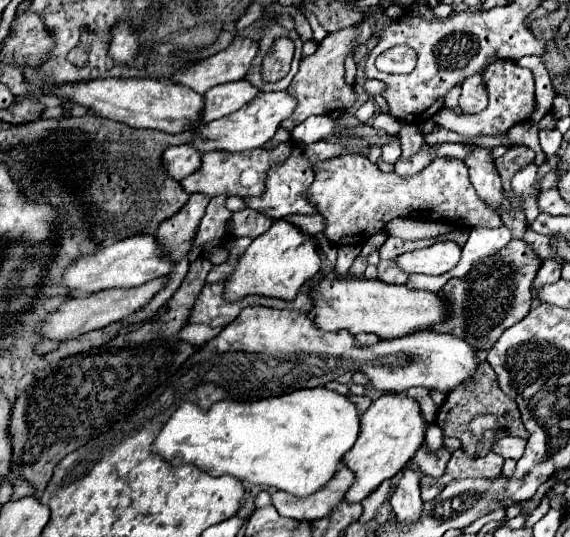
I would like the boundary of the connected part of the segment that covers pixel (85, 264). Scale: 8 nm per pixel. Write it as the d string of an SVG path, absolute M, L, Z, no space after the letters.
M134 235L110 247L104 247L94 255L84 255L72 265L68 265L64 269L64 277L60 285L66 287L72 297L82 298L106 289L138 287L156 277L168 275L170 269L172 263L164 259L164 255L160 253L154 235Z

